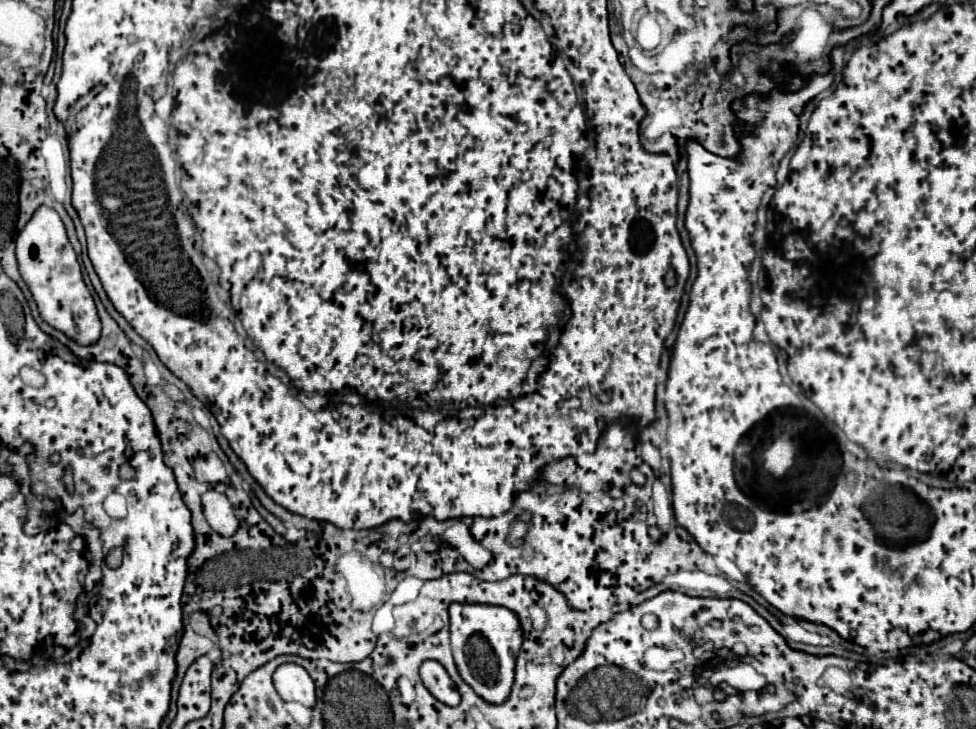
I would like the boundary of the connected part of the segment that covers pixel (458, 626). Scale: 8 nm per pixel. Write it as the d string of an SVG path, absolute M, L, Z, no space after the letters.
M449 605L451 621L451 649L455 665L467 685L487 703L503 703L513 685L515 659L523 643L523 631L517 615L505 607L495 605Z

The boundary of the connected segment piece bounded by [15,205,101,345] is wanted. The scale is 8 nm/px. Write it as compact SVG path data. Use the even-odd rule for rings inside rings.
M41 205L33 213L29 223L23 227L23 231L17 235L15 245L17 245L15 253L17 253L21 277L27 283L43 321L63 331L65 335L69 335L81 345L95 343L101 333L101 321L97 317L95 301L87 285L83 283L77 255L67 239L63 221L57 215L57 211L47 205Z

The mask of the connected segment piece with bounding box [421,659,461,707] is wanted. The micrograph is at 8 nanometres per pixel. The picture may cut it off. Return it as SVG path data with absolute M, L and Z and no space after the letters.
M431 659L425 661L421 665L421 679L423 679L423 685L429 689L429 693L437 701L441 701L445 705L451 705L451 707L459 705L461 695L459 695L455 683L451 681L449 673L445 671L445 667L441 663L431 661Z

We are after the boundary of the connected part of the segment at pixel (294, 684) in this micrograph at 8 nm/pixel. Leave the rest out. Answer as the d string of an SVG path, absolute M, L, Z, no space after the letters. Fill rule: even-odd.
M295 663L279 665L273 673L273 685L283 701L299 701L305 707L315 705L315 685L309 673Z

